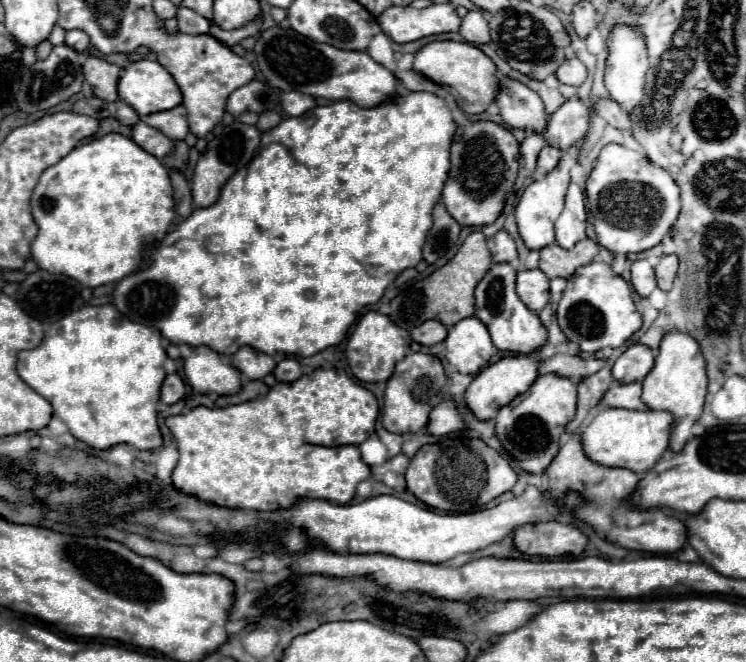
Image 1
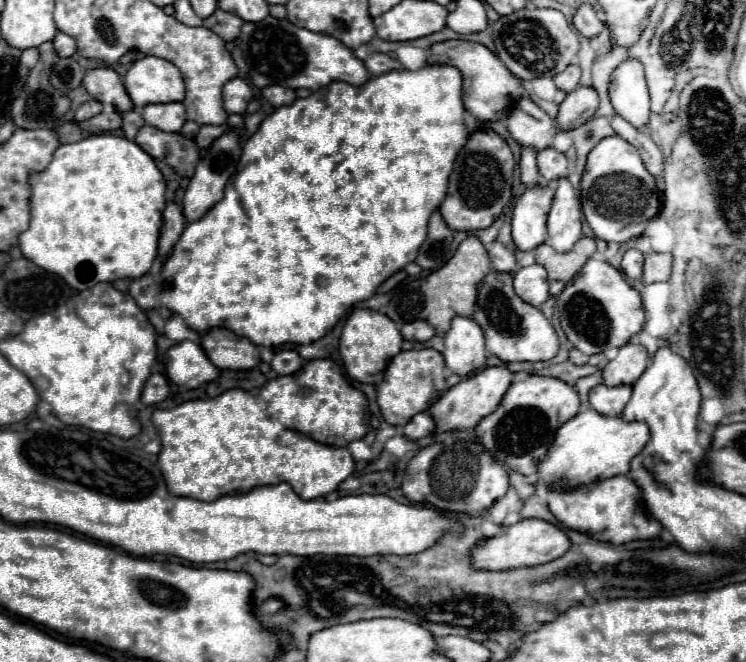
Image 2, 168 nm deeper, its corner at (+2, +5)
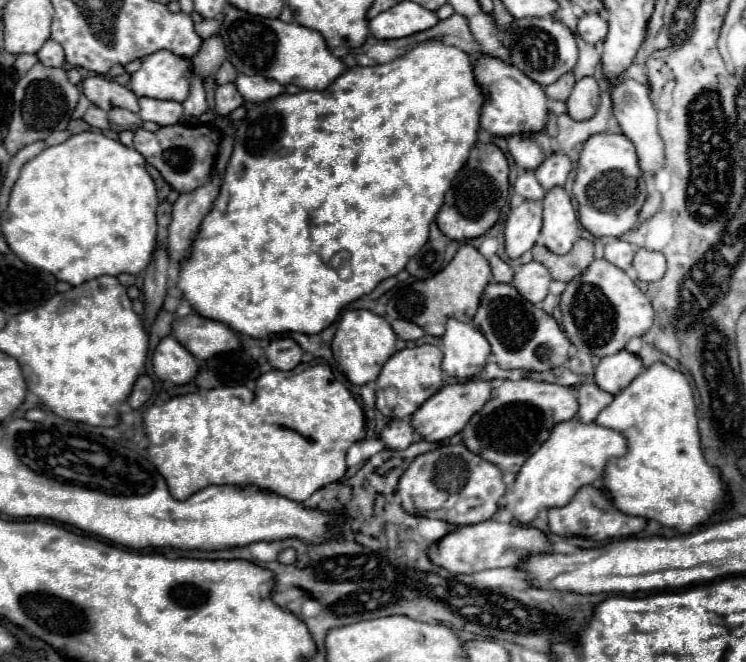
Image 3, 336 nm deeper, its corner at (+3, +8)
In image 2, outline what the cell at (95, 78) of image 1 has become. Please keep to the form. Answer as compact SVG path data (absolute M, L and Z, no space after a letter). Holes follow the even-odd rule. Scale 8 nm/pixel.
M99 67L87 71L83 87L93 99L101 101L103 105L113 105L121 113L131 111L135 107L123 87L121 75L117 75L111 67Z

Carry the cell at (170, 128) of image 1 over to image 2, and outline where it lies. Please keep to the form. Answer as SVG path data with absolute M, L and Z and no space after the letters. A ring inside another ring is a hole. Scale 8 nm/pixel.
M163 103L163 105L145 105L141 115L147 125L153 125L161 131L181 131L185 123L183 103Z

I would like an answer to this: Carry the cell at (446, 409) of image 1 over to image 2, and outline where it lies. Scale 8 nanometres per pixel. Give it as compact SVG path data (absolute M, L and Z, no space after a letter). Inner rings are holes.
M417 413L405 427L403 427L403 435L411 441L419 441L427 435L431 435L435 429L433 417L429 413Z

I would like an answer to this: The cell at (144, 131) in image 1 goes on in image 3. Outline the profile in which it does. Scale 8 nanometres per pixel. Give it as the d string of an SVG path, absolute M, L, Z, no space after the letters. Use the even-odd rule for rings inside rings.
M174 124L174 126L158 128L156 132L138 128L134 134L134 148L146 158L148 164L152 164L160 170L160 174L166 178L166 182L174 190L192 192L198 186L208 182L208 176L214 166L214 158L218 154L220 138L222 138L220 132L208 124L202 124L202 126Z

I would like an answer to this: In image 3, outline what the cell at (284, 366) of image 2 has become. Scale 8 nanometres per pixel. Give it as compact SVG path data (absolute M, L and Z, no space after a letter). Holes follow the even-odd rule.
M278 338L272 340L270 346L266 348L268 362L276 370L294 370L302 362L302 348L290 340L290 338Z

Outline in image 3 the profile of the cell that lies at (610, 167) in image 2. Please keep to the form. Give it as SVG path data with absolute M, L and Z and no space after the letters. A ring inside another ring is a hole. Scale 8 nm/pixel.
M624 134L590 136L580 152L572 192L578 200L578 214L582 226L596 238L620 238L624 232L632 230L638 224L638 214L646 200L646 182L638 166L634 144Z

